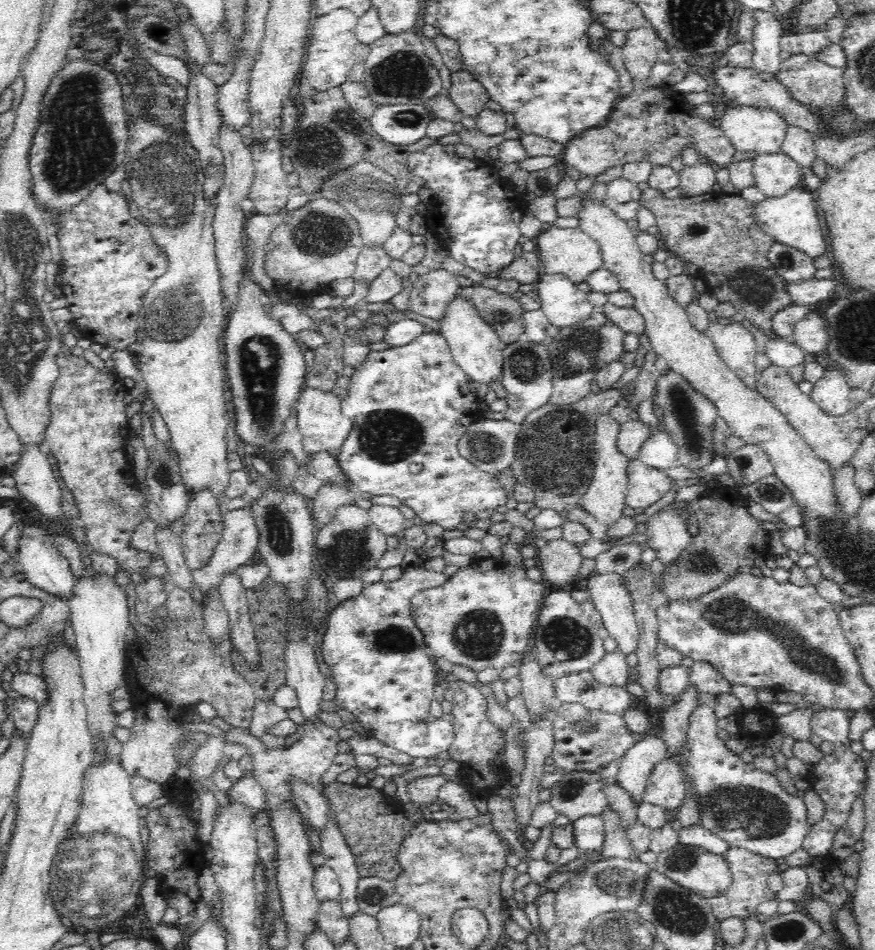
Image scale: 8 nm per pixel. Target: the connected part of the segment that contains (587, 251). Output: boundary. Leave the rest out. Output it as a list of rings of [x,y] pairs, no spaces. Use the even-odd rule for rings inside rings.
[[[553,226],[541,232],[534,240],[544,274],[564,275],[576,285],[586,281],[592,273],[603,267],[600,245],[578,227],[556,228]]]

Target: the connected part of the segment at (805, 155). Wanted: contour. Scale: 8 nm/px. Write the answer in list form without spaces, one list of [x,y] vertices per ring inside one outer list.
[[[789,126],[781,147],[781,153],[803,168],[809,168],[816,158],[815,143],[818,134],[810,134],[800,127]]]

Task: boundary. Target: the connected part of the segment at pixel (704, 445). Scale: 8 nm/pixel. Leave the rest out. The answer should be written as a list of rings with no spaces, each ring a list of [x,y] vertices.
[[[668,370],[657,380],[657,385],[651,400],[654,405],[661,407],[665,429],[671,439],[678,445],[678,460],[681,466],[692,471],[702,469],[716,456],[713,452],[712,428],[718,413],[712,404],[694,392],[688,382],[678,373]]]

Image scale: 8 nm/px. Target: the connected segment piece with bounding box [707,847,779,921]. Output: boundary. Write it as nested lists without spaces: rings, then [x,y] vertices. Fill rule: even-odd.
[[[730,847],[724,859],[728,861],[728,868],[732,875],[731,885],[721,895],[707,898],[712,907],[712,912],[719,921],[736,917],[746,920],[752,912],[755,912],[758,904],[777,898],[777,894],[770,891],[768,882],[766,881],[770,874],[777,871],[779,865],[776,863],[776,860],[761,857],[750,851],[736,847]]]

